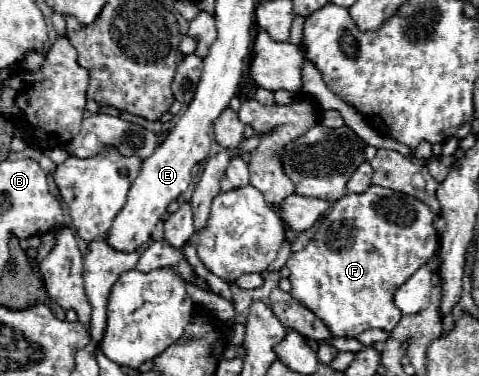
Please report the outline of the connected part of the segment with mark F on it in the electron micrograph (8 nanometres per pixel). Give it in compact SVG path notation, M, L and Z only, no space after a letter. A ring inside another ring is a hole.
M370 186L362 194L342 196L322 218L314 238L300 252L292 252L286 262L290 268L292 298L314 312L328 326L332 336L356 338L370 328L392 330L402 318L402 312L388 312L388 288L400 288L422 264L434 256L438 248L438 234L432 222L434 214L424 202L382 186Z

